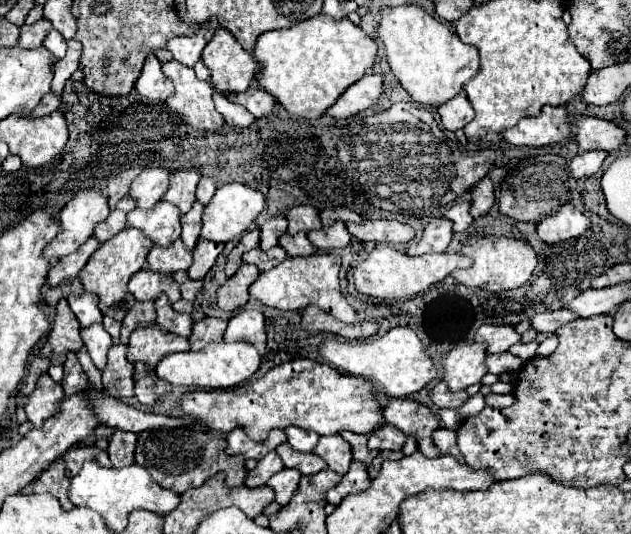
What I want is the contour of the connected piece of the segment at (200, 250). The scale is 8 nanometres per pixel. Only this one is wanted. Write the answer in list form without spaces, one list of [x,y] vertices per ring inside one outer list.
[[[197,241],[195,249],[193,249],[193,265],[189,267],[187,275],[191,281],[203,279],[207,275],[207,271],[213,267],[217,255],[223,251],[221,243],[211,243],[211,241]]]

